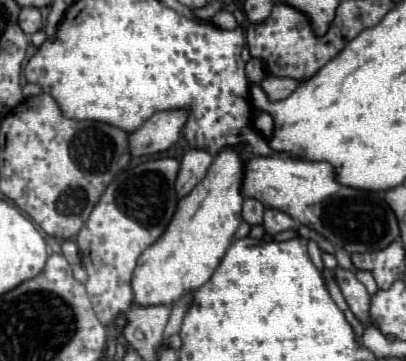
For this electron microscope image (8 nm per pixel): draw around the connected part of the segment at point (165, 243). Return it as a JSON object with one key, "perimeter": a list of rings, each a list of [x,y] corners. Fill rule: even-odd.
{"perimeter":[[[223,149],[205,179],[177,203],[175,215],[167,225],[165,233],[143,251],[133,271],[131,287],[135,305],[173,305],[185,295],[197,291],[213,275],[217,261],[223,259],[233,235],[241,223],[241,177],[243,159],[237,149]]]}

